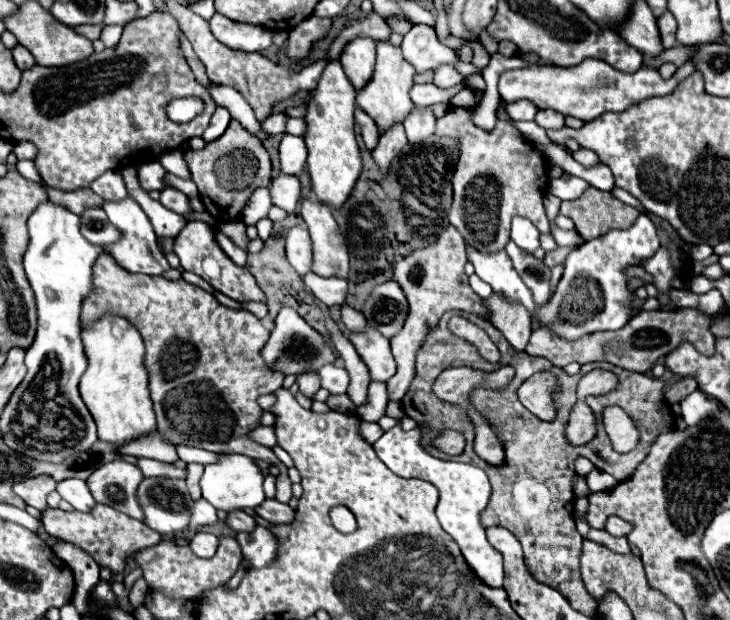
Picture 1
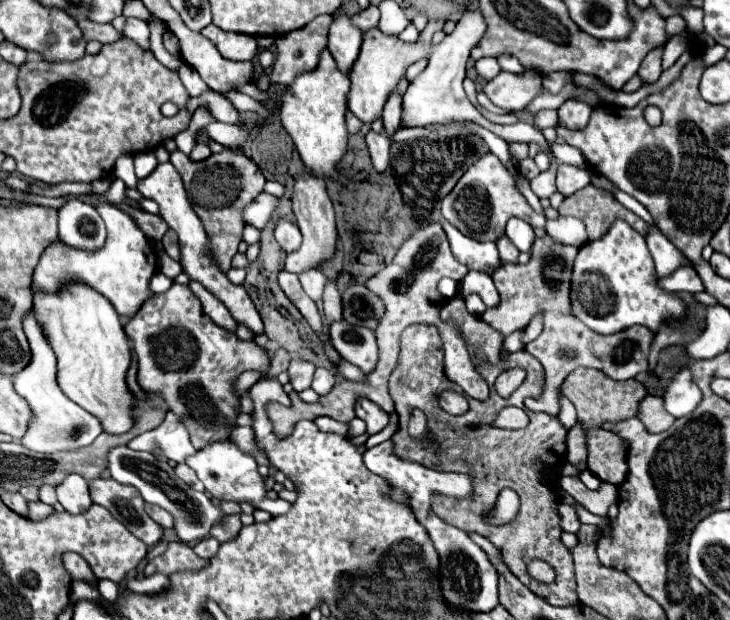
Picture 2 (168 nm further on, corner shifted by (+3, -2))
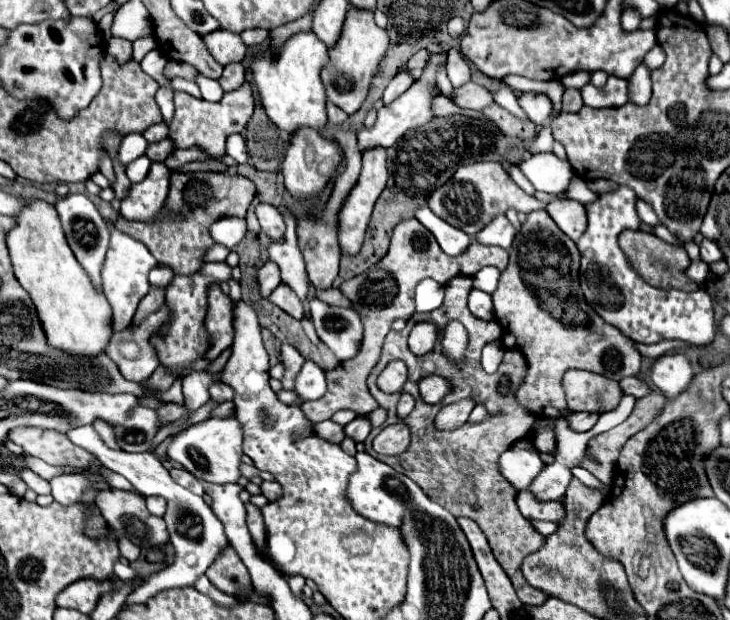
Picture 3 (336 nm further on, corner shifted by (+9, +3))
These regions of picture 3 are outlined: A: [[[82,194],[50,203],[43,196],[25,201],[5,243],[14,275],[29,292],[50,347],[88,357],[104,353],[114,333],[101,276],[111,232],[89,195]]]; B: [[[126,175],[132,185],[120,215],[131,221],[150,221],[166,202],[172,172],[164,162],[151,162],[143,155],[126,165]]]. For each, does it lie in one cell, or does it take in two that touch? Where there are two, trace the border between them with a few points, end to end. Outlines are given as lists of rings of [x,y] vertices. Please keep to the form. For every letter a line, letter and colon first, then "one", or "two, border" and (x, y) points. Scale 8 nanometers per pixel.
A: two, border (53, 201), (52, 203), (68, 247), (86, 273), (91, 284), (103, 294)
B: two, border (152, 162), (144, 179), (132, 184)

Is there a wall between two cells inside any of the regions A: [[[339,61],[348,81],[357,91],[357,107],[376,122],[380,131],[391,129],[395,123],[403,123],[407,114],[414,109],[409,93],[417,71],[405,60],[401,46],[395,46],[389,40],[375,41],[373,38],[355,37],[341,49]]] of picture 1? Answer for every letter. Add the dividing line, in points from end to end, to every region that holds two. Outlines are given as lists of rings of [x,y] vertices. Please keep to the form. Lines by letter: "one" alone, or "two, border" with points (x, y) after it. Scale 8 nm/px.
A: two, border (376, 41), (375, 60), (371, 76), (357, 91)

